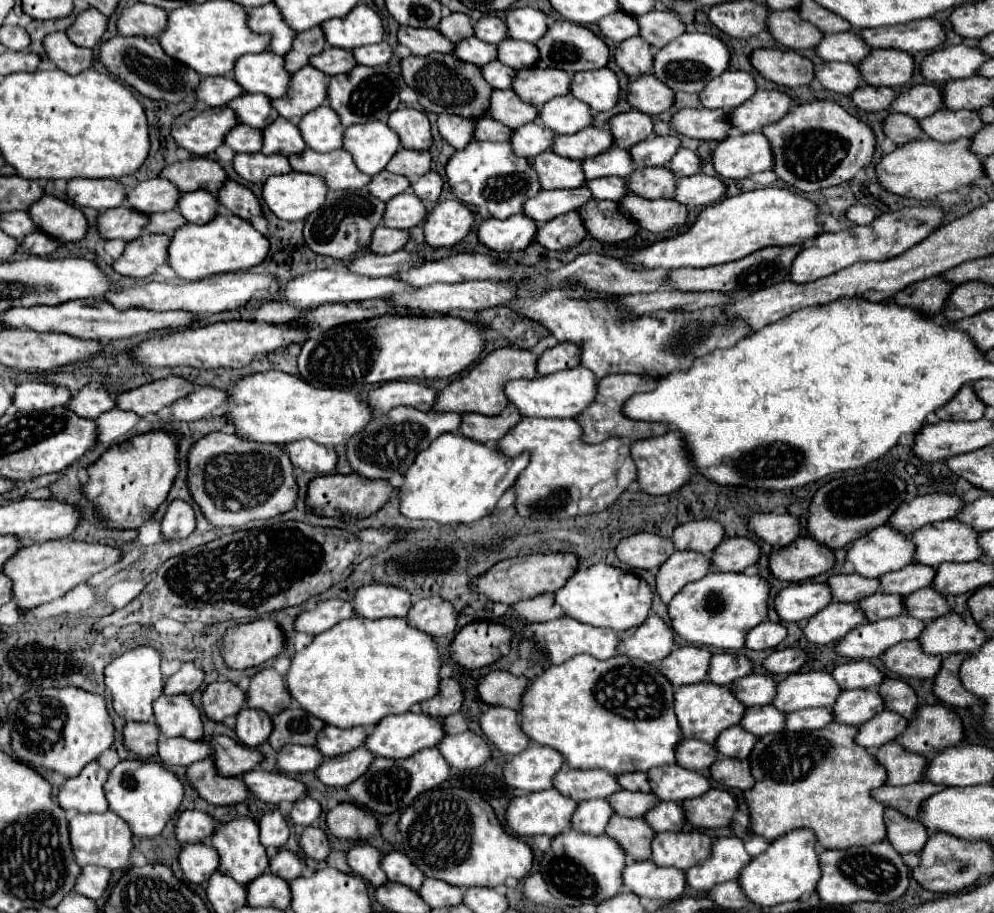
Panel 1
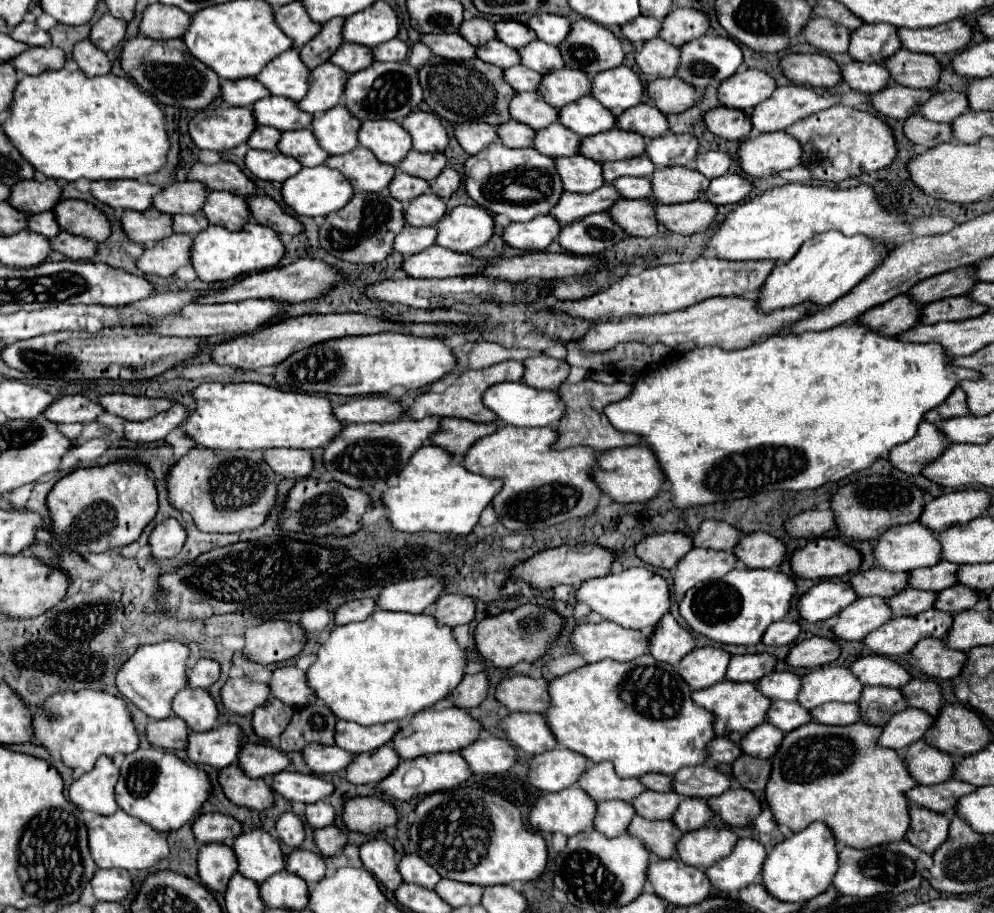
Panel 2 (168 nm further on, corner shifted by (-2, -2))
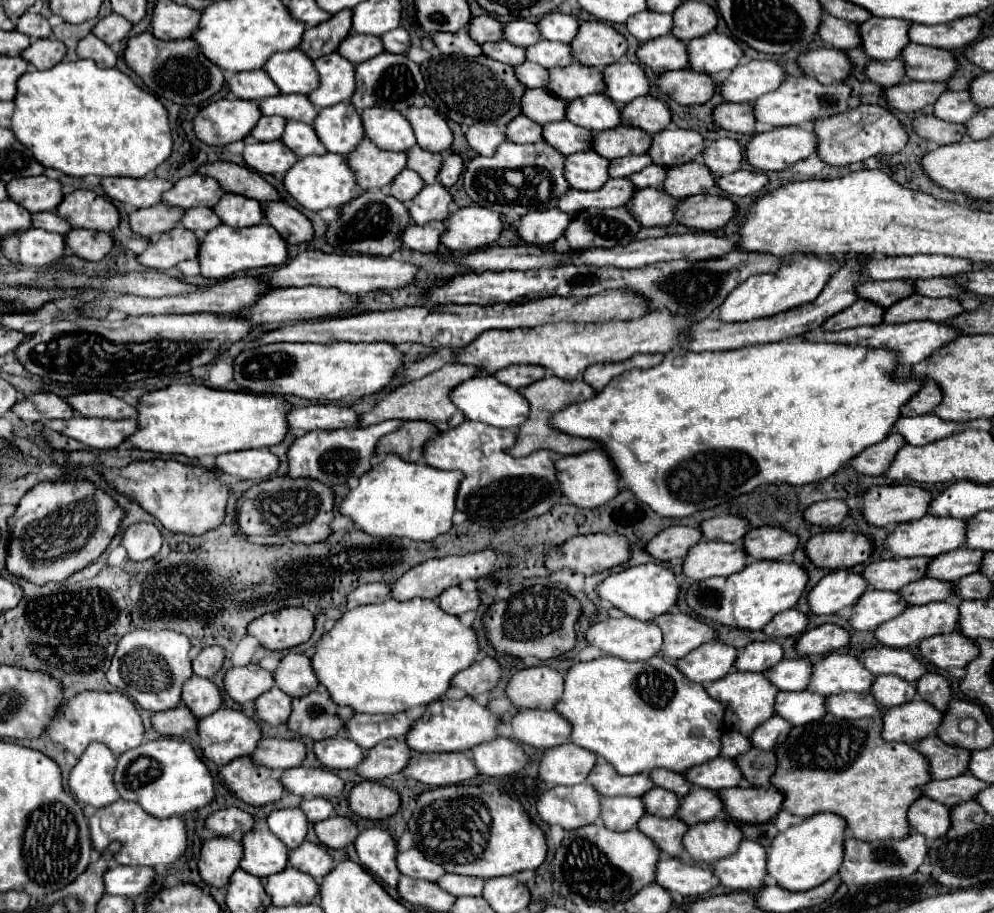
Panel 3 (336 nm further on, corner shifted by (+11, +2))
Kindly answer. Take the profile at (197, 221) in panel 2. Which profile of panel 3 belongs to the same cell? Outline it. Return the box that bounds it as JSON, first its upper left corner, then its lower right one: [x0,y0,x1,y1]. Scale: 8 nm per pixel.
[181,208,221,234]

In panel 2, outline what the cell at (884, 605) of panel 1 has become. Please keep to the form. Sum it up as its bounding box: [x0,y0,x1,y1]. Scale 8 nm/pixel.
[886,588,936,616]

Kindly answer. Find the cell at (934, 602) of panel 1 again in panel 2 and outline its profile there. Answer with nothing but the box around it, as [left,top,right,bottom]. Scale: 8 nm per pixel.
[934,584,978,614]

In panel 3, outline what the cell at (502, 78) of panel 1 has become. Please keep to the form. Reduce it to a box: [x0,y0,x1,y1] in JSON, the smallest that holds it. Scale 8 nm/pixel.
[515,62,549,88]

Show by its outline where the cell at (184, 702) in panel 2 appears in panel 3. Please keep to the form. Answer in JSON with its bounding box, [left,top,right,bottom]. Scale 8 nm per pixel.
[183,676,223,718]

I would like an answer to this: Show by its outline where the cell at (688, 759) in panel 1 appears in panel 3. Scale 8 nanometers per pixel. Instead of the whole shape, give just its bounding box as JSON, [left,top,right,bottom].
[721,730,753,758]

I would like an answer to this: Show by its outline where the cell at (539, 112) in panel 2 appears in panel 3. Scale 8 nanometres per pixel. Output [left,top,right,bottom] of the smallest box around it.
[523,88,567,124]

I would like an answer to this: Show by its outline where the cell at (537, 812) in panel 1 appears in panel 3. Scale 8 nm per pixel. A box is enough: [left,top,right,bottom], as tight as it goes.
[537,784,601,830]

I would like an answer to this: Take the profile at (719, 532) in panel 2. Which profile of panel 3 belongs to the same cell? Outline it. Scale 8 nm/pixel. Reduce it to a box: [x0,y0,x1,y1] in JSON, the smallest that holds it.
[701,516,749,542]

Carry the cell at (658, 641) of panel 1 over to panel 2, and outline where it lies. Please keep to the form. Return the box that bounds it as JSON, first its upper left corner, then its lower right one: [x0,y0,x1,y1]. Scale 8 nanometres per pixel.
[648,614,694,664]

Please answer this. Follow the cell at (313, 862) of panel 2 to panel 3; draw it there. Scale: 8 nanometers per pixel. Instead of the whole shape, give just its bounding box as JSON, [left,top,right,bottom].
[289,842,333,874]

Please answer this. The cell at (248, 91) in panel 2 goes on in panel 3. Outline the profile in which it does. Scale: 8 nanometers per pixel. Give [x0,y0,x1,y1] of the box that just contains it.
[227,70,279,102]

